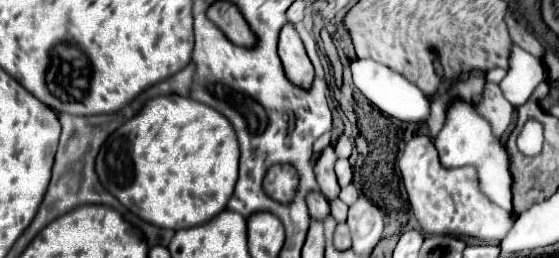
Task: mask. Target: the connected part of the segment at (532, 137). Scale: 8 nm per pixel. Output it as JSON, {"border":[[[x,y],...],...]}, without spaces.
{"border":[[[527,121],[523,131],[519,133],[519,139],[517,139],[519,150],[526,156],[534,156],[542,151],[543,143],[541,123],[539,121]]]}

